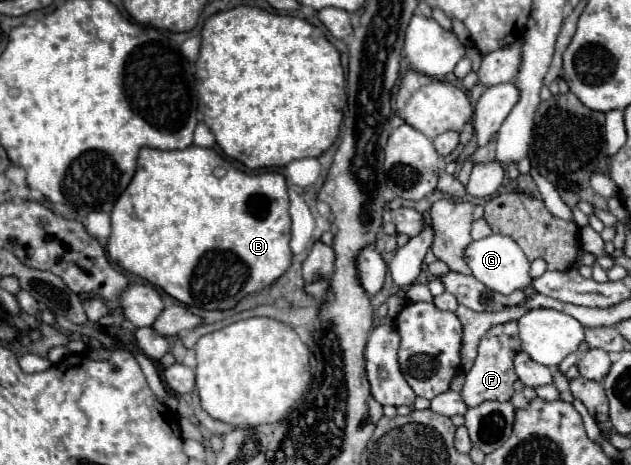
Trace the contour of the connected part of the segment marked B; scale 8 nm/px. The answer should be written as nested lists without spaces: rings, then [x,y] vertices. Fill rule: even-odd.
[[[190,145],[182,151],[142,147],[136,173],[112,209],[108,257],[122,269],[162,287],[174,299],[202,309],[230,309],[244,295],[272,285],[292,261],[288,189],[280,173],[248,175],[214,149]]]

